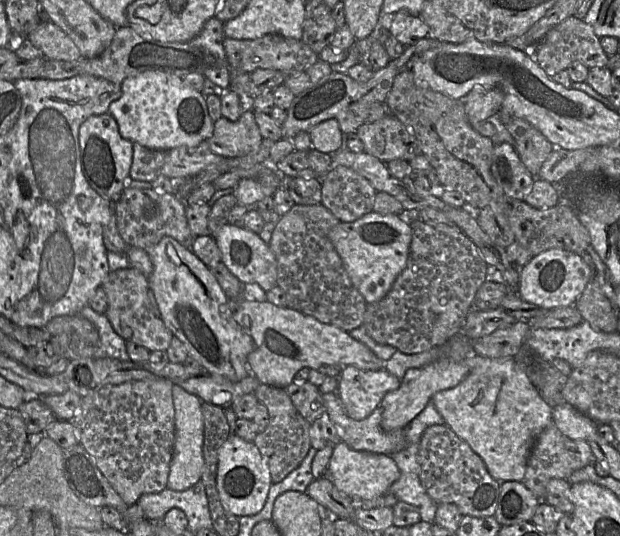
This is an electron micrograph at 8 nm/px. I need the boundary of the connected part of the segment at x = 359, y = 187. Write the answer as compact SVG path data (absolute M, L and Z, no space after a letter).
M334 166L321 177L321 204L341 222L353 222L372 212L377 191L356 171Z

